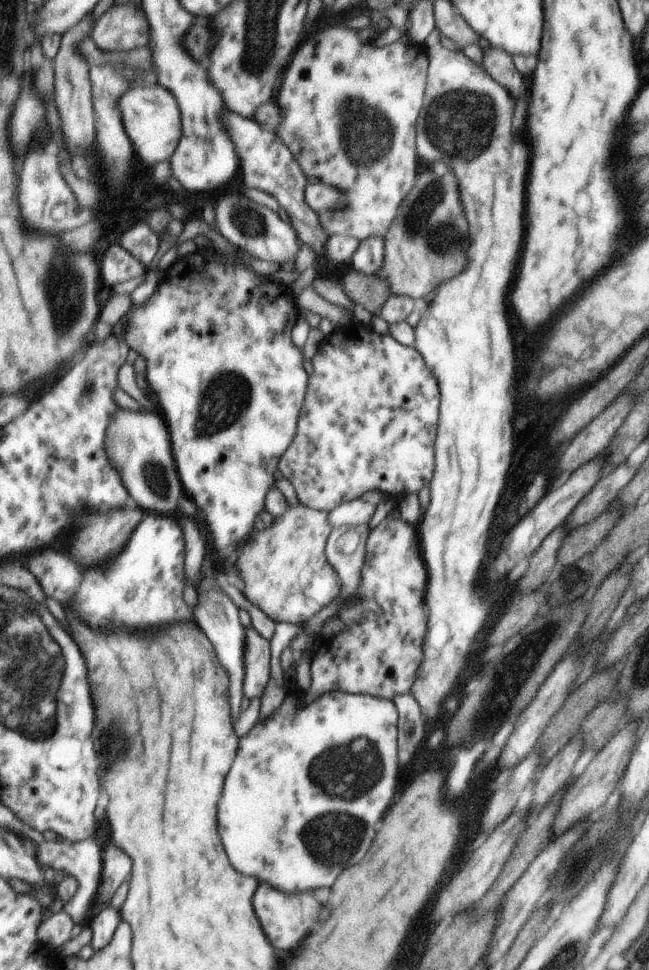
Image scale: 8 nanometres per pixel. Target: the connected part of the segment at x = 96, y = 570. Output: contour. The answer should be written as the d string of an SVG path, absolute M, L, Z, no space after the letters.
M146 512L146 520L140 524L138 532L134 532L128 548L112 562L104 566L94 566L90 570L84 570L78 562L74 562L68 554L58 552L56 548L42 550L38 554L32 554L28 558L28 568L40 578L40 584L44 592L50 598L56 598L64 604L74 602L76 608L80 610L82 618L88 620L96 628L106 628L114 630L116 626L130 626L130 628L152 628L158 624L172 624L178 618L180 620L196 620L194 612L184 600L184 590L186 590L186 536L184 528L180 526L178 518L172 516L162 516L156 512Z

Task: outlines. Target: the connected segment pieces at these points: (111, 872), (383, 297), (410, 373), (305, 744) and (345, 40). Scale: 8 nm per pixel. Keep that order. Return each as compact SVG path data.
M110 846L105 852L105 869L103 874L104 884L101 888L100 899L97 900L97 907L93 908L89 924L108 907L112 906L117 892L122 888L123 882L132 874L132 858L124 854L122 848Z
M353 270L344 276L343 283L348 298L354 304L362 304L371 316L379 314L381 306L391 295L389 282L381 272L367 275Z
M351 322L346 327L334 329L332 334L321 344L313 360L312 382L309 395L302 411L297 439L290 450L281 460L281 476L287 477L295 487L300 502L317 508L318 510L335 511L339 506L360 498L368 490L380 490L388 498L400 500L410 492L420 492L432 480L434 472L434 438L436 438L436 422L438 422L440 391L437 378L428 370L424 359L418 349L403 345L401 341L394 340L388 333L376 333L369 325Z
M290 689L286 702L271 717L259 720L253 729L242 738L242 752L238 754L238 760L234 764L234 772L230 772L230 780L226 784L226 800L222 800L222 838L226 840L226 848L230 852L230 858L234 860L236 868L248 876L256 876L260 883L270 883L278 890L294 893L322 888L322 886L334 886L338 876L346 870L346 864L356 864L366 850L370 848L370 842L380 828L380 820L384 812L388 810L398 782L398 766L400 766L400 749L397 745L399 733L399 712L394 701L370 695L357 695L344 691L329 692L323 697L318 697L310 704L302 704L301 696L307 692L299 689Z
M335 25L322 32L318 32L314 38L305 41L296 56L294 62L290 64L289 71L286 72L285 83L282 85L282 92L276 99L285 116L285 122L277 128L277 133L281 139L288 144L294 156L299 160L308 178L319 178L324 184L340 188L346 196L345 205L341 209L329 211L318 211L321 218L321 225L331 236L352 237L363 241L373 236L384 237L388 227L392 224L397 215L398 205L404 196L410 192L414 186L416 176L416 162L418 162L416 146L416 118L420 114L422 98L424 98L424 88L426 88L426 70L429 67L429 56L426 54L424 44L404 43L401 39L386 46L375 46L371 43L364 43L358 35L358 29L348 28L343 25Z

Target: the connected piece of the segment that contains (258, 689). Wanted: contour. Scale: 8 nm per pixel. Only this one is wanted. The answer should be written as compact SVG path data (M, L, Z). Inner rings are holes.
M253 624L248 632L248 676L245 692L248 696L264 696L266 686L272 678L273 642L268 640Z

